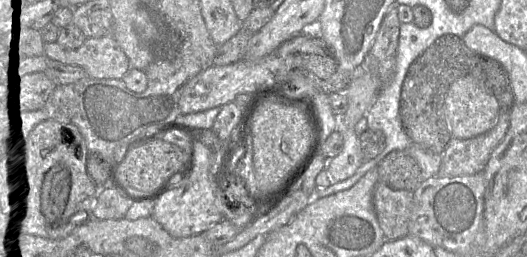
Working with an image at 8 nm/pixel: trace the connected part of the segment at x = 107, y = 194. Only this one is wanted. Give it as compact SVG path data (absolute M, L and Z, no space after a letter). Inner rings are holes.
M108 185L100 189L93 199L93 218L111 220L124 218L132 201Z

